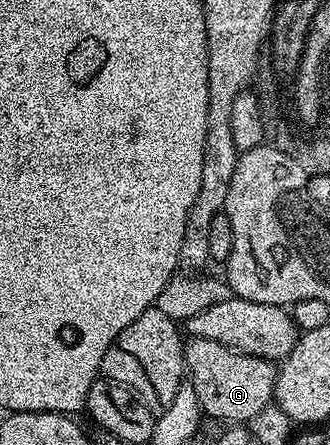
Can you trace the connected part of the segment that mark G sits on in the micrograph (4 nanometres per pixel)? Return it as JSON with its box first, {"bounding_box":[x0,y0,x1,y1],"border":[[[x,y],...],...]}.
{"bounding_box":[184,338,278,424],"border":[[[190,338],[184,346],[184,370],[196,388],[203,415],[223,424],[248,424],[274,402],[278,366],[267,358],[257,358],[229,350],[224,344],[207,338]]]}

